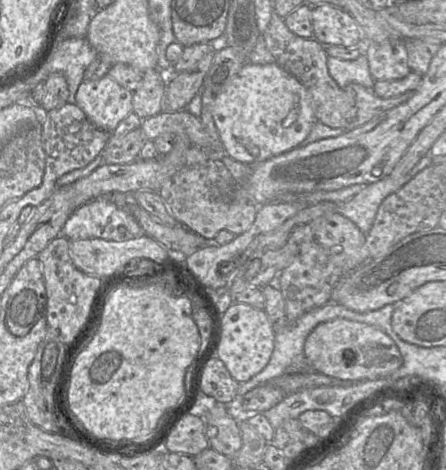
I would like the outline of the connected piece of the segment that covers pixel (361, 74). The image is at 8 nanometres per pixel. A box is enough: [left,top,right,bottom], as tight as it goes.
[327,54,376,88]

